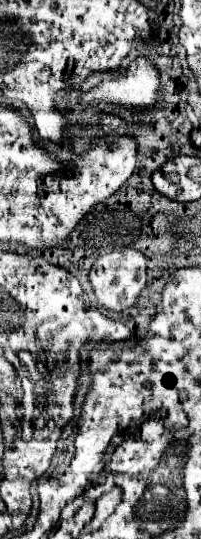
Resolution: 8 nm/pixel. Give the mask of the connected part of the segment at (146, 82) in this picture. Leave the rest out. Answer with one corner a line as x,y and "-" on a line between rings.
136,58
128,64
128,70
122,78
116,78
116,80
110,80
110,82
100,82
98,86
94,86
86,94
82,94
78,98
78,102
82,106
88,106
88,104
94,104
94,102
106,100
110,104
116,104
116,106
124,108
126,112
132,112
132,114
140,116
140,114
154,112
160,106
160,100
156,96
158,90
160,90
160,70
156,68
156,64
152,60
146,60
146,58

